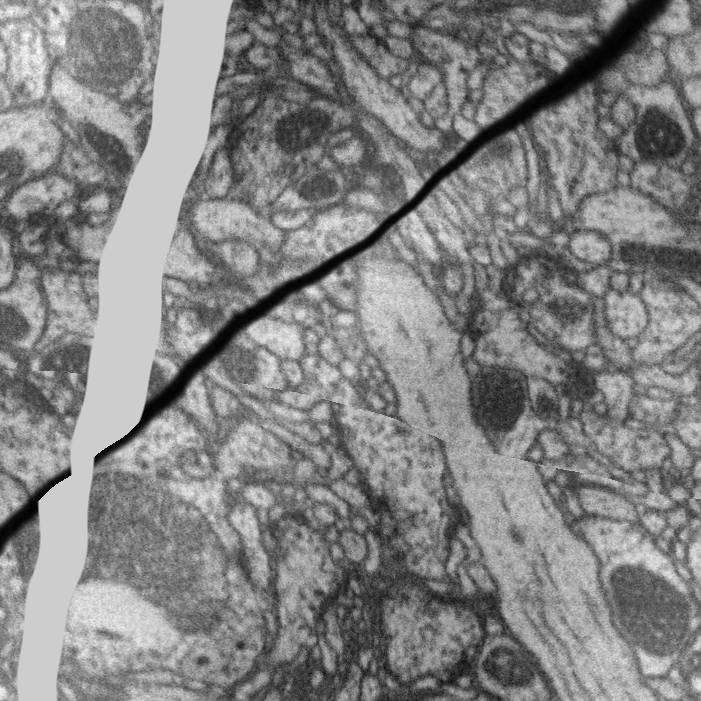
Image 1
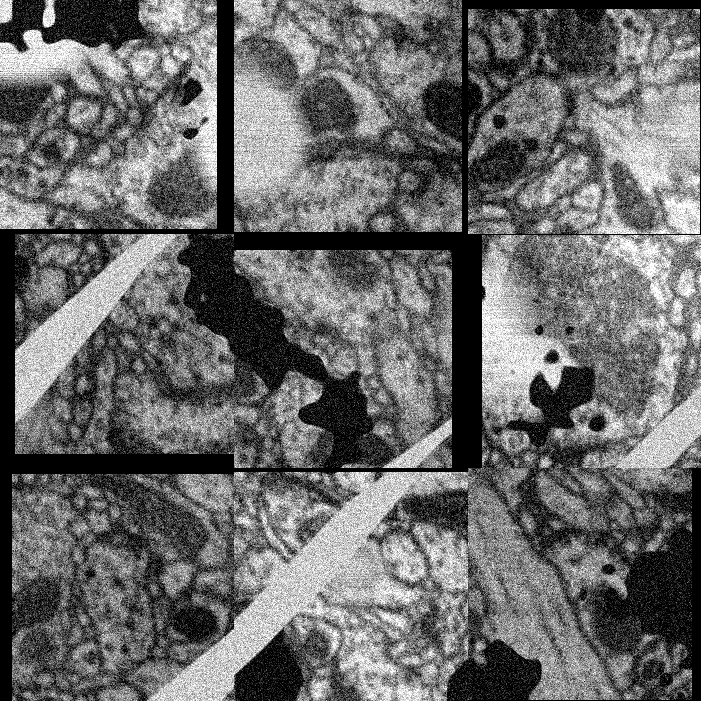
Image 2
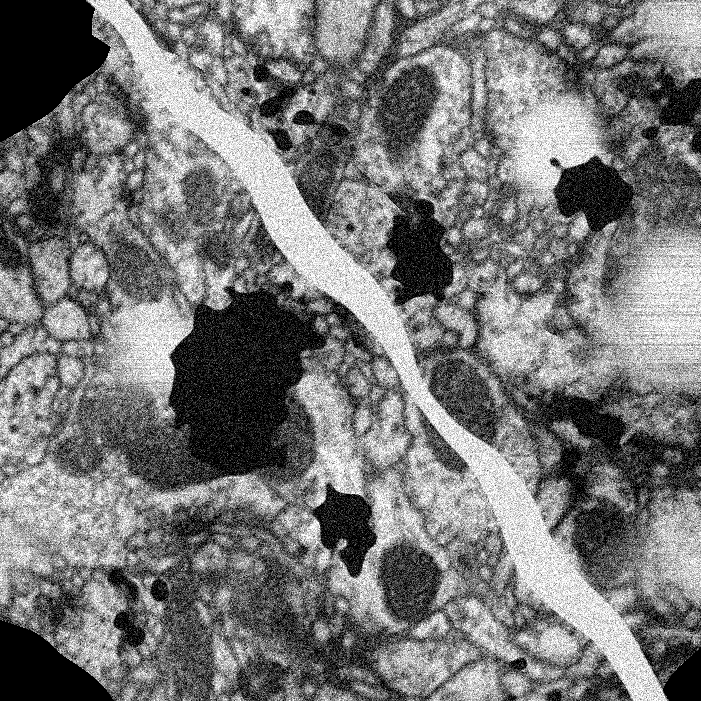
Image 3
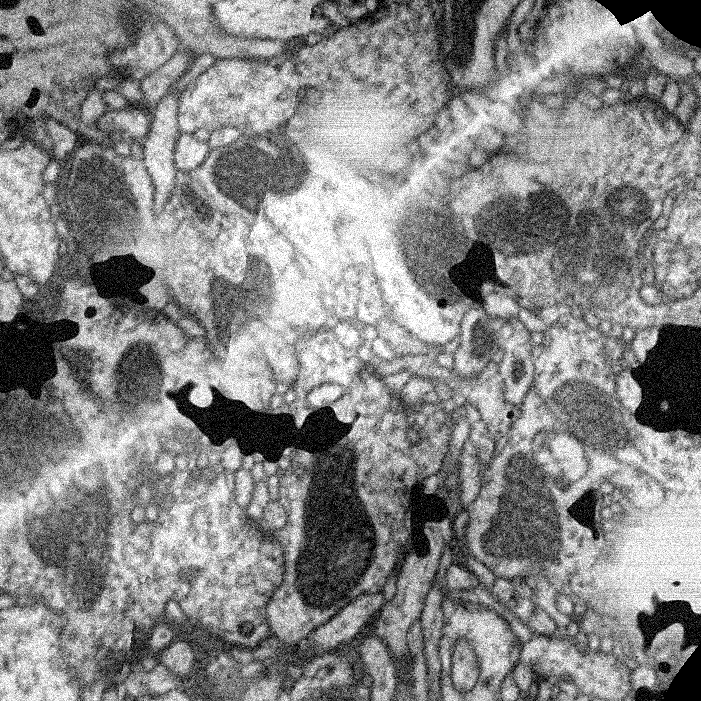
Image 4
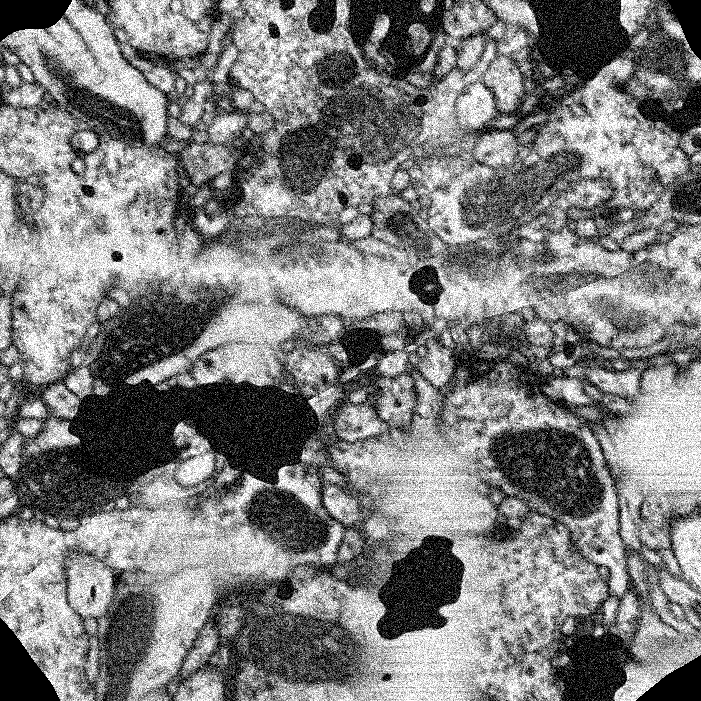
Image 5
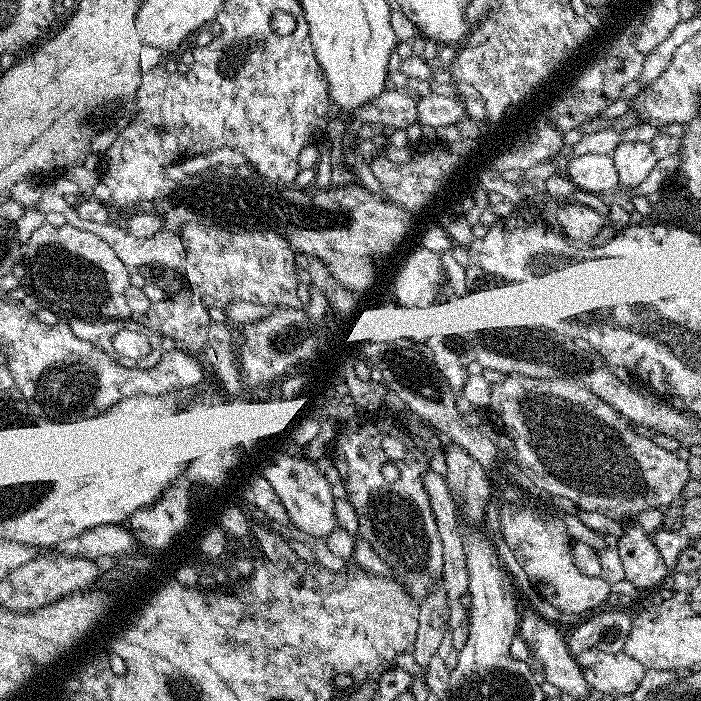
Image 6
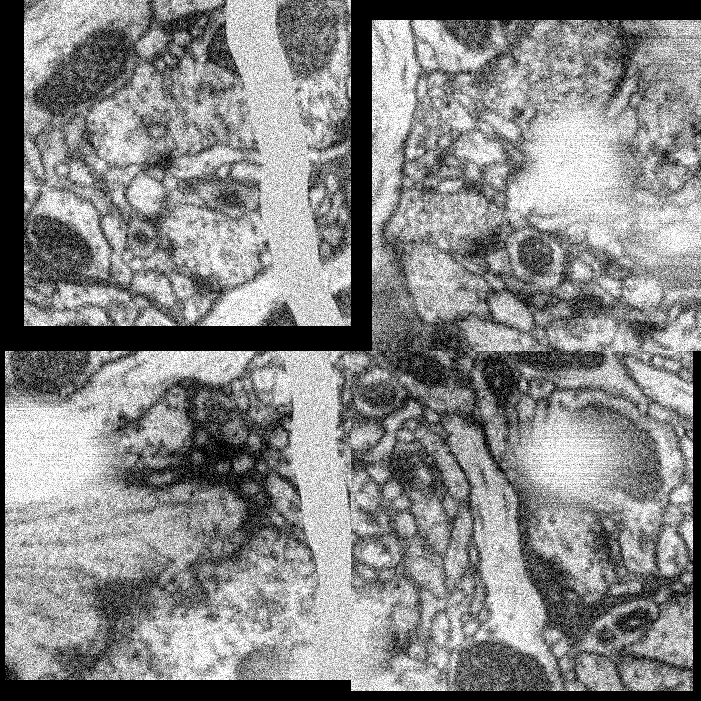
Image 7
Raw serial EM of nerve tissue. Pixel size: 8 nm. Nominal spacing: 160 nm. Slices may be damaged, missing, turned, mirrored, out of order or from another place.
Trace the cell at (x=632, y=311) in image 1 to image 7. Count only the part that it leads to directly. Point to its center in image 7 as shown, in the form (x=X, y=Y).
(x=645, y=291)

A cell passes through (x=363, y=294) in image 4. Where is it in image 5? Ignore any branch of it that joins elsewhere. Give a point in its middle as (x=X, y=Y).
(x=235, y=295)

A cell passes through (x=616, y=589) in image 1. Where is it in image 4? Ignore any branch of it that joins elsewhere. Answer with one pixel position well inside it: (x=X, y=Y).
(x=497, y=650)

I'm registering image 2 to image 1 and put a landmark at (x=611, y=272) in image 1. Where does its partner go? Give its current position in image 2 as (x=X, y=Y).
(x=387, y=529)

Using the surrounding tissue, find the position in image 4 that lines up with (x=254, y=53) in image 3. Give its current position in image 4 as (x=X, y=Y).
(x=492, y=593)

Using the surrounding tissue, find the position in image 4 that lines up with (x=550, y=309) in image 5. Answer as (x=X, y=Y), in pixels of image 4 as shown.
(x=472, y=464)

